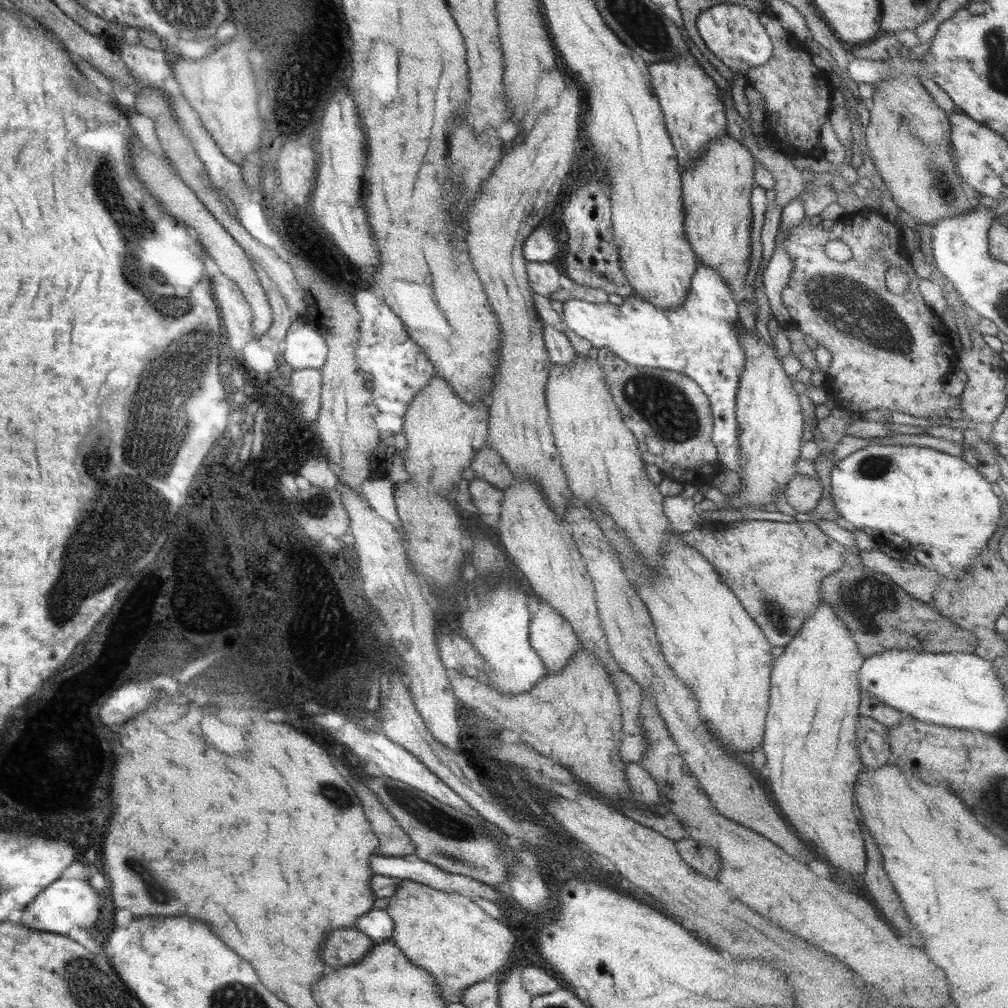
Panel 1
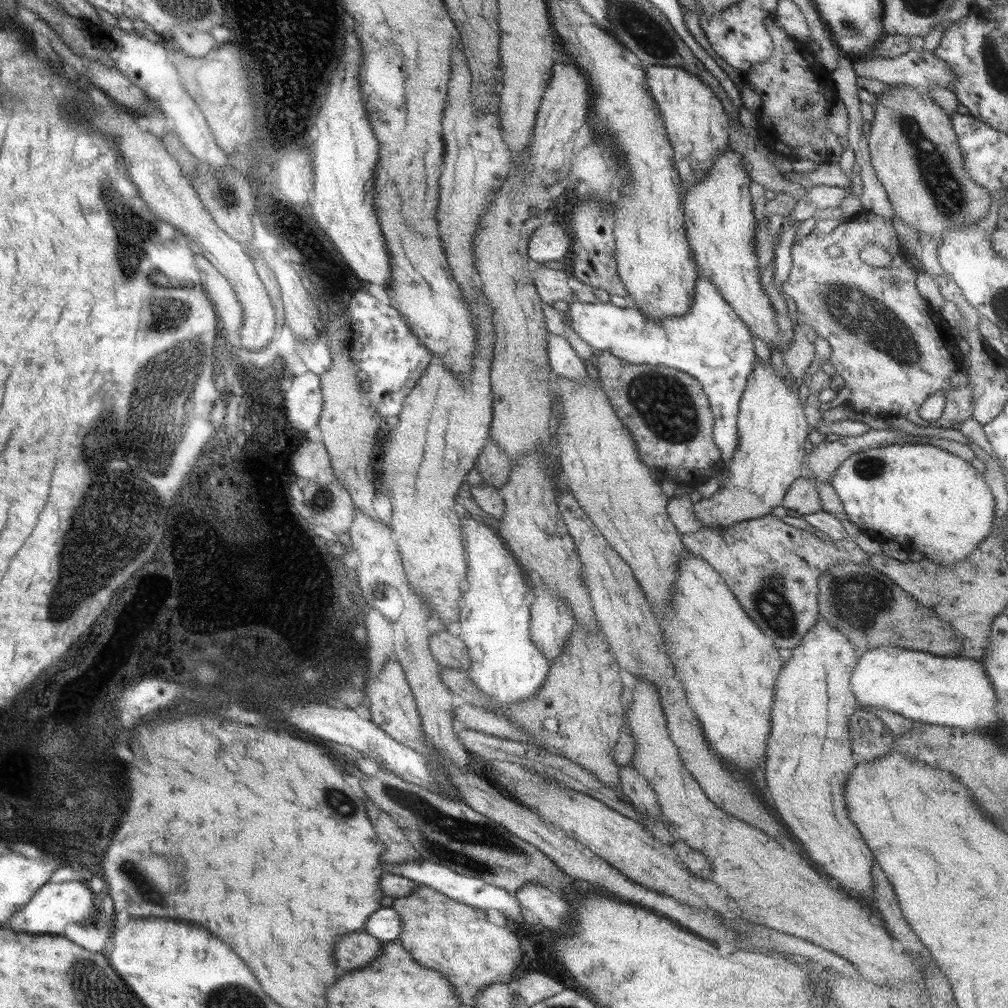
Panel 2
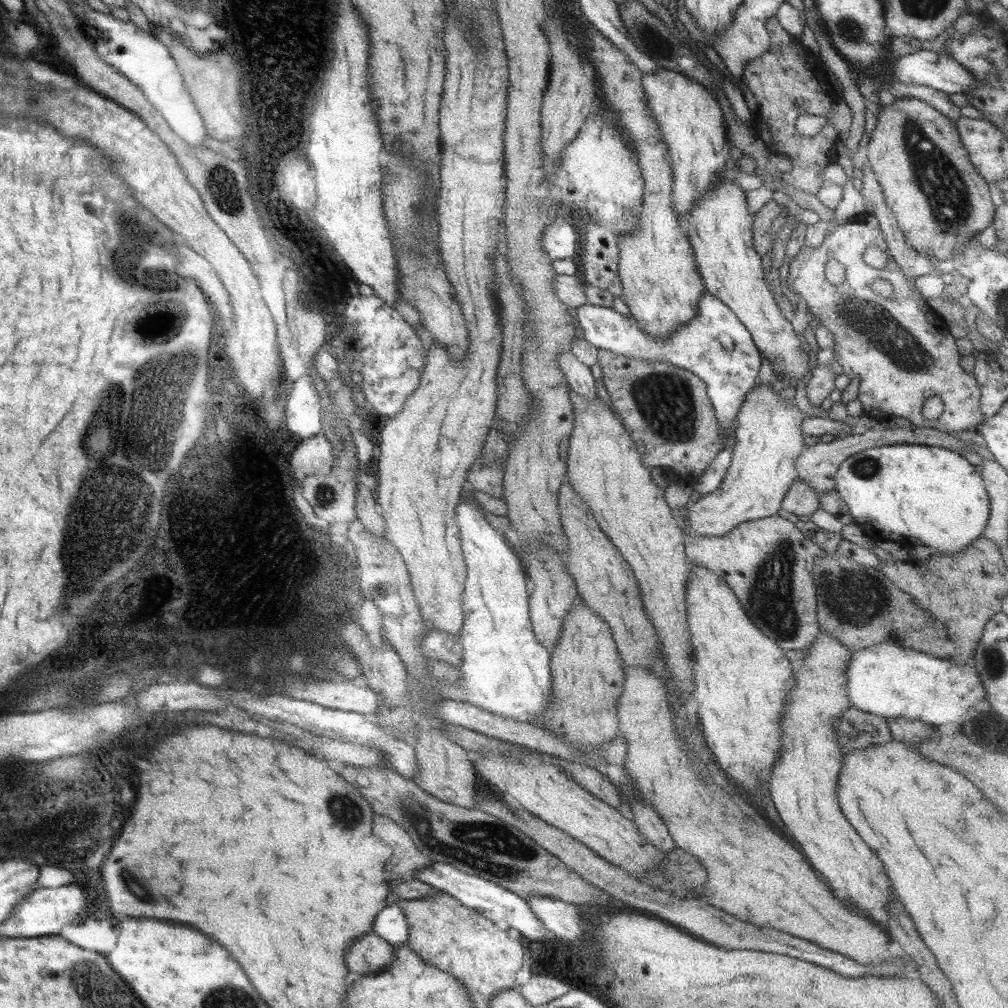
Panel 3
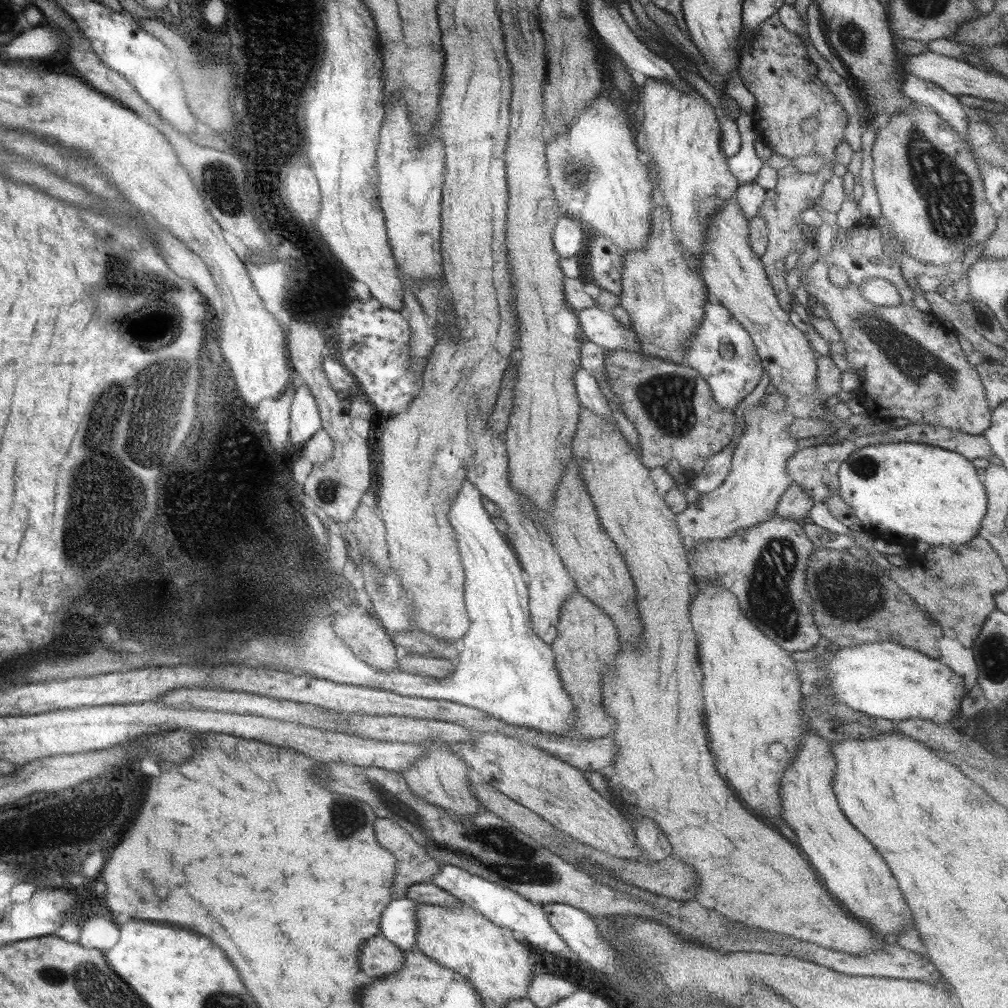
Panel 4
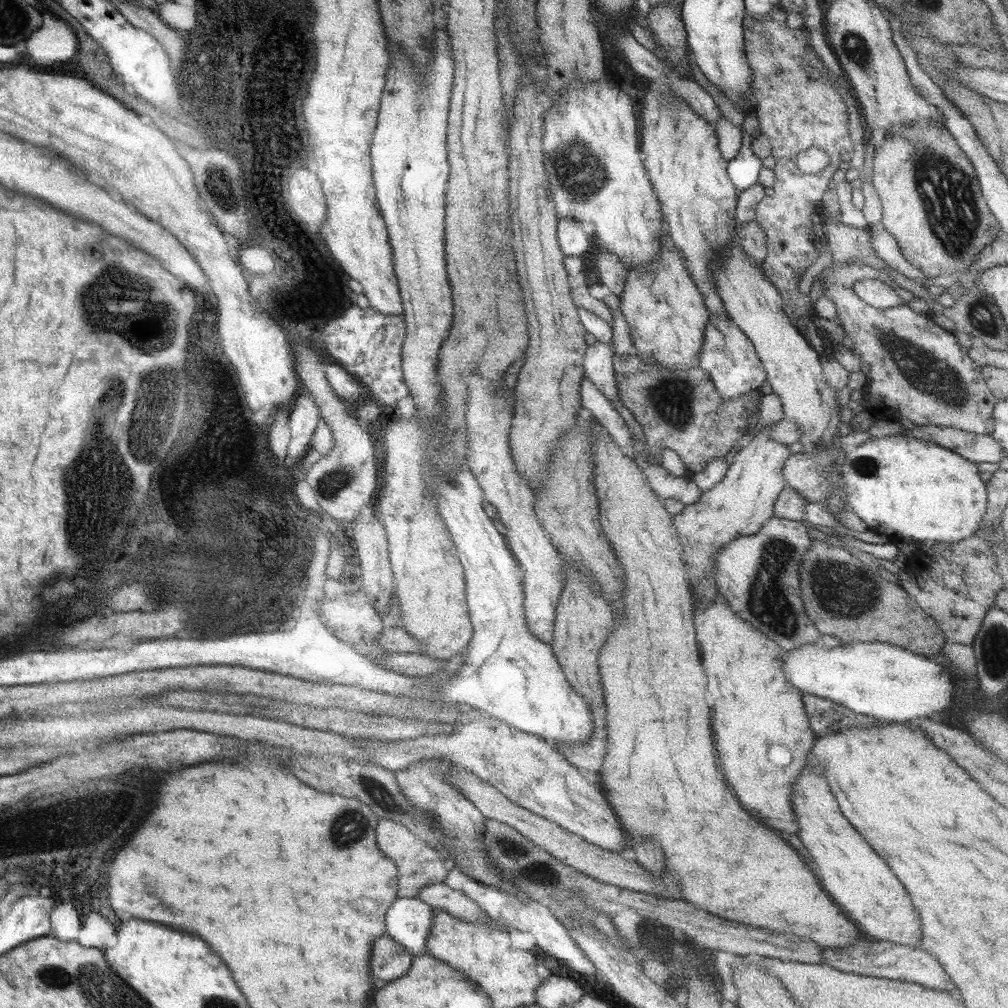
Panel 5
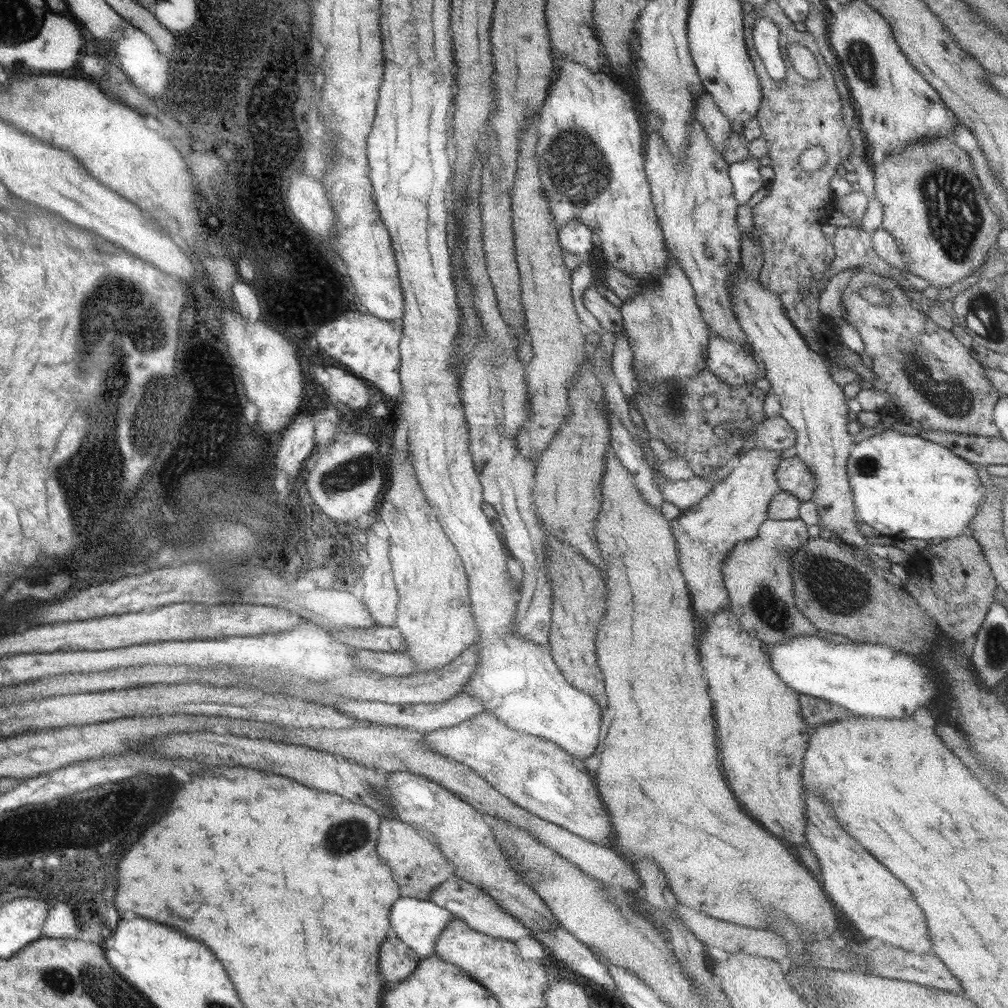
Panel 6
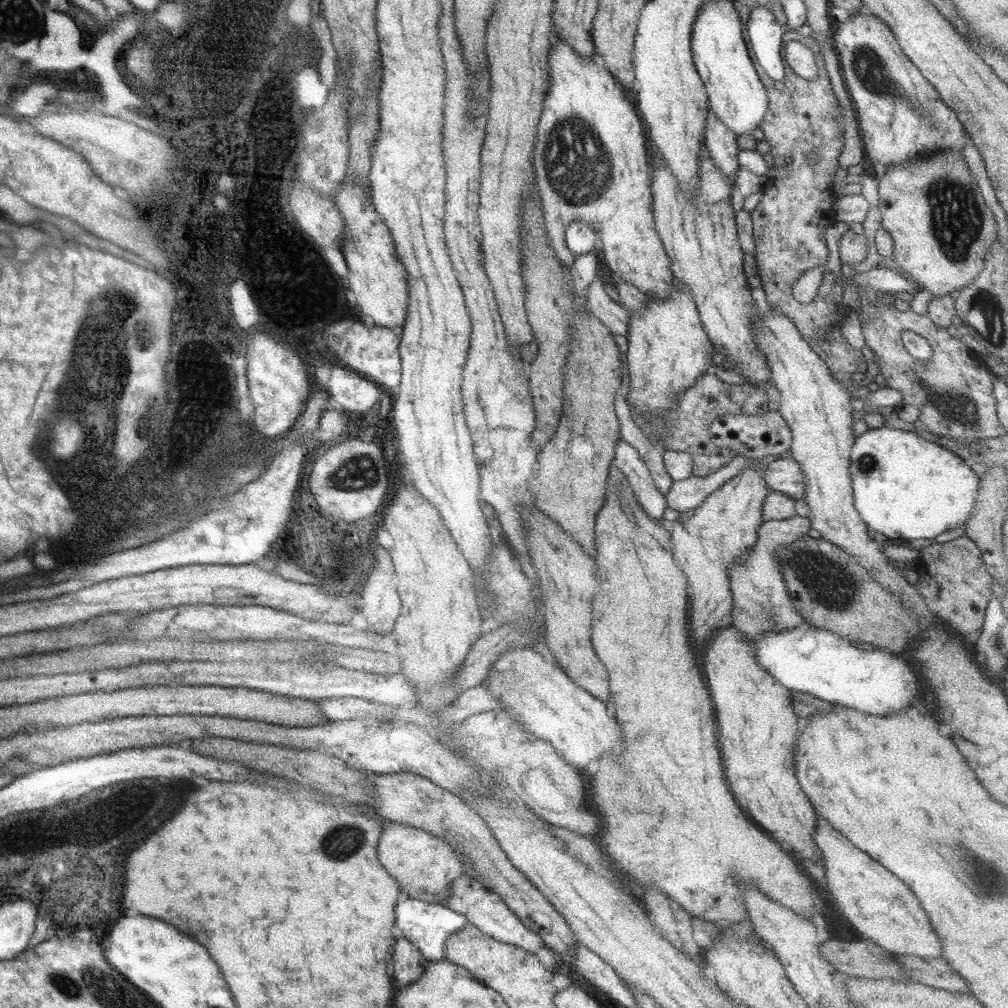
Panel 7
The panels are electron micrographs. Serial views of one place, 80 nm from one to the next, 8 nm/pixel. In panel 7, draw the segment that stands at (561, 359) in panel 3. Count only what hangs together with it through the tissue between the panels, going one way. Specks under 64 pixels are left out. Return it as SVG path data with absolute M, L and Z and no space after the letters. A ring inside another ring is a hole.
M622 438L616 443L613 465L616 466L616 468L619 468L627 476L629 486L632 488L635 498L643 508L643 511L646 512L646 514L649 514L649 517L664 524L666 520L663 518L663 512L667 507L665 494L662 494L662 492L658 490L658 487L653 481L650 469L646 466L644 460L640 458L639 452Z

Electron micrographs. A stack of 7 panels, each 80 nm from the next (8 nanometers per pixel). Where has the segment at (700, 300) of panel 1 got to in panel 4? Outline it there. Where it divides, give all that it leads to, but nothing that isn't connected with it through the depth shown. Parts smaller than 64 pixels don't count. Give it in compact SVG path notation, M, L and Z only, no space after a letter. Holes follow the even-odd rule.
M708 299L703 307L704 316L691 336L690 346L684 350L679 364L698 371L706 379L721 409L731 412L743 407L742 401L758 386L765 370L750 333L732 316L728 308L714 299ZM601 307L585 308L578 311L578 322L585 338L598 344L600 349L642 354L636 331L632 326L623 325L609 310Z

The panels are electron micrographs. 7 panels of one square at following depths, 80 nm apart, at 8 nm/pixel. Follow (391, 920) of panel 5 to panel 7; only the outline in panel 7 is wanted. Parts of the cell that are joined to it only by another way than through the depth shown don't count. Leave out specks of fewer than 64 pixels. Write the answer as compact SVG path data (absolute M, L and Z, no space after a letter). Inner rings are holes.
M403 896L396 904L395 926L402 930L402 936L406 940L420 949L428 961L445 959L445 940L451 934L458 932L466 923L468 922L463 914L458 914L443 904L432 904Z

